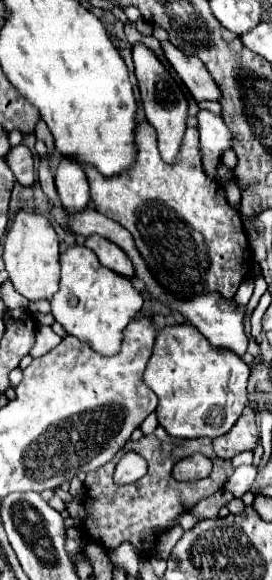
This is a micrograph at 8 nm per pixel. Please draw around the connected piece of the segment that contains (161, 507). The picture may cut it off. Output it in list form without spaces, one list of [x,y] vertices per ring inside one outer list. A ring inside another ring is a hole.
[[[161,425],[151,435],[145,435],[139,441],[129,441],[123,449],[125,449],[125,453],[135,451],[135,453],[141,453],[141,457],[145,457],[145,461],[149,463],[149,471],[143,479],[123,485],[123,487],[117,487],[113,483],[113,471],[115,471],[119,457],[115,457],[99,471],[87,473],[87,479],[83,483],[85,495],[93,503],[85,503],[87,519],[81,523],[81,529],[91,541],[99,543],[105,551],[111,551],[111,553],[123,541],[127,541],[135,547],[135,551],[141,557],[149,555],[155,549],[159,535],[163,535],[167,529],[173,529],[179,523],[179,517],[183,513],[191,511],[201,499],[213,495],[217,489],[223,489],[223,485],[233,475],[231,461],[219,459],[215,455],[213,439],[209,439],[209,437],[175,439],[175,437],[167,435],[167,431]],[[193,453],[207,455],[213,461],[213,473],[201,481],[177,481],[173,477],[173,465],[185,457],[191,457]]]

